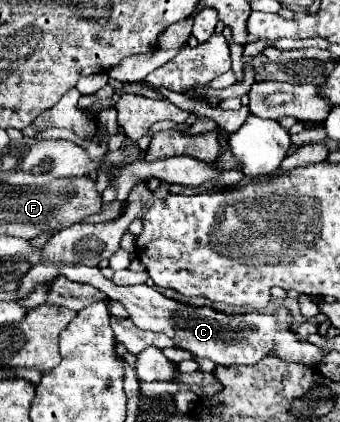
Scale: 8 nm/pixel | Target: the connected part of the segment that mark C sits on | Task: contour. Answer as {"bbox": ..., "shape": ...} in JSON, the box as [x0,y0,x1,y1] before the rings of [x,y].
{"bbox":[59,264,323,366],"shape":[[[59,264],[59,274],[67,276],[73,282],[91,284],[107,294],[109,300],[121,302],[127,312],[131,314],[131,322],[141,330],[151,332],[163,332],[169,338],[177,342],[179,348],[189,350],[197,358],[209,358],[219,366],[241,366],[241,364],[257,364],[269,354],[275,354],[277,358],[285,362],[303,362],[307,366],[319,366],[323,360],[323,350],[307,340],[297,340],[297,336],[281,328],[275,320],[275,316],[269,314],[239,314],[239,316],[227,316],[221,312],[215,312],[211,308],[191,308],[185,304],[179,304],[171,298],[165,298],[157,290],[149,288],[147,284],[139,286],[115,286],[111,280],[107,280],[99,268],[89,268],[83,264]]]}

